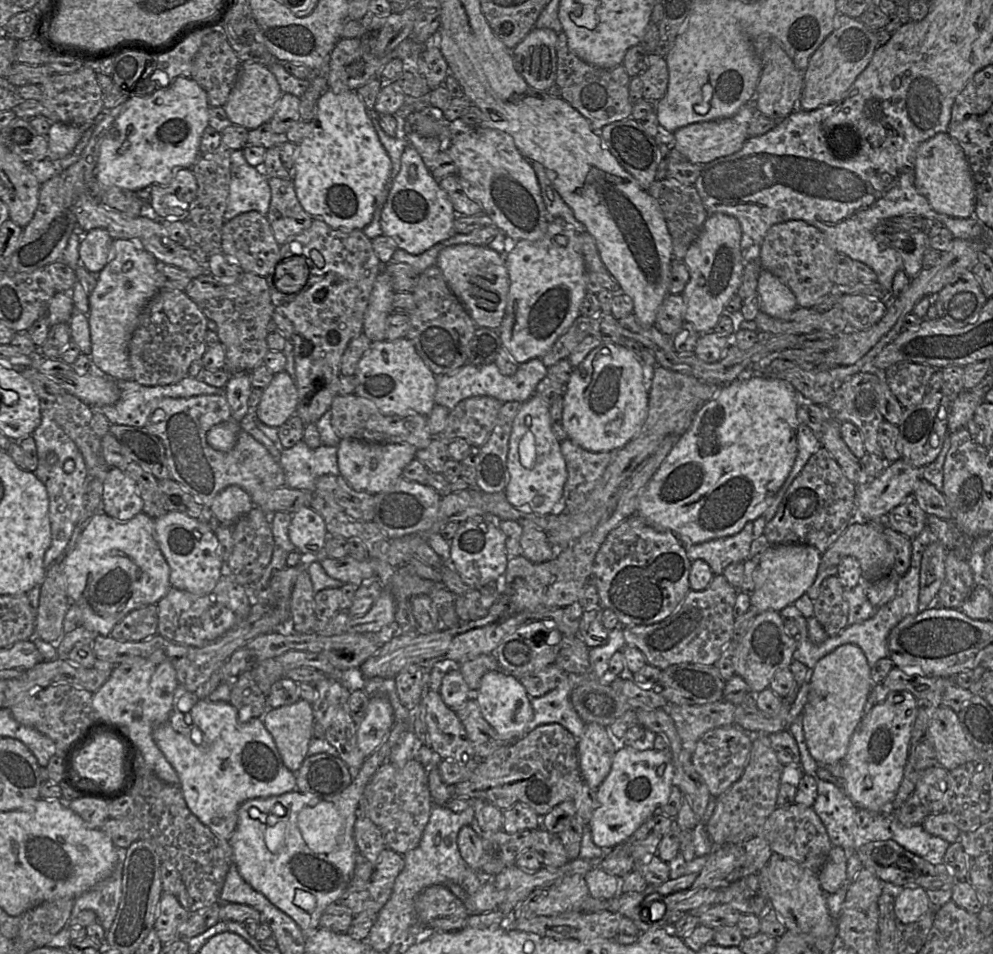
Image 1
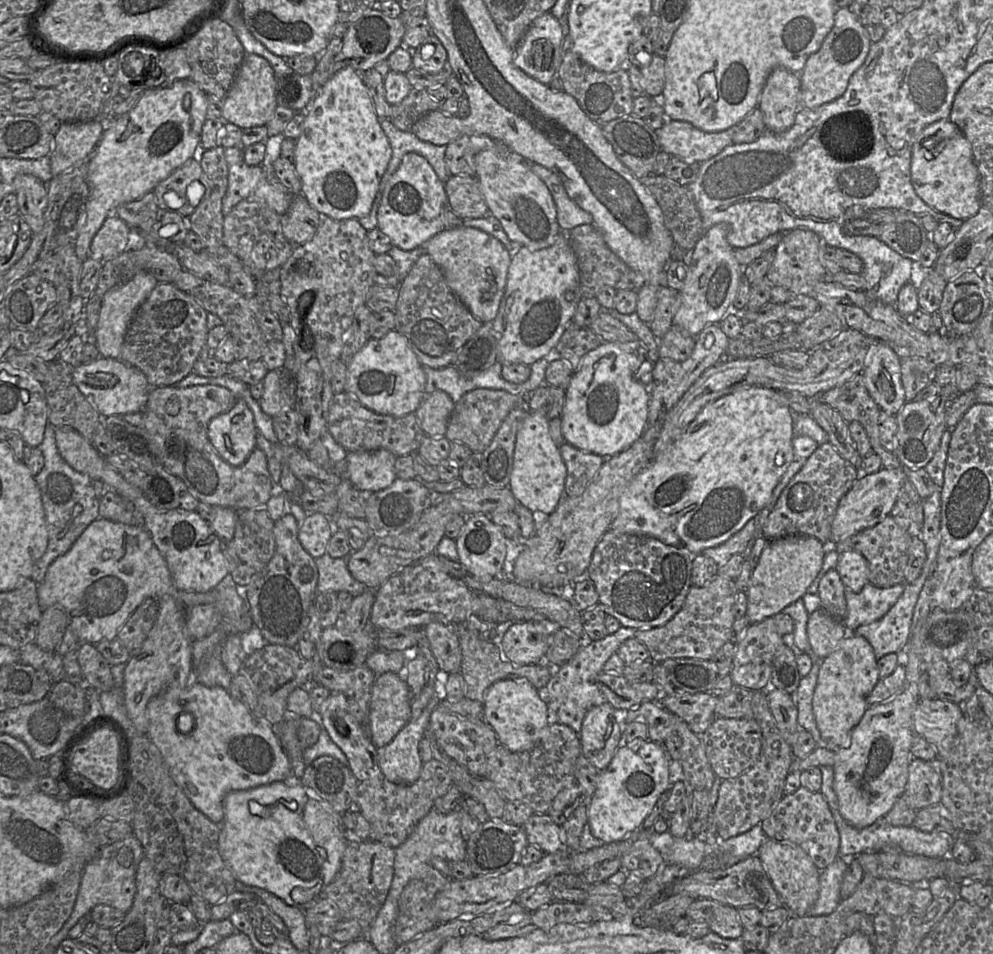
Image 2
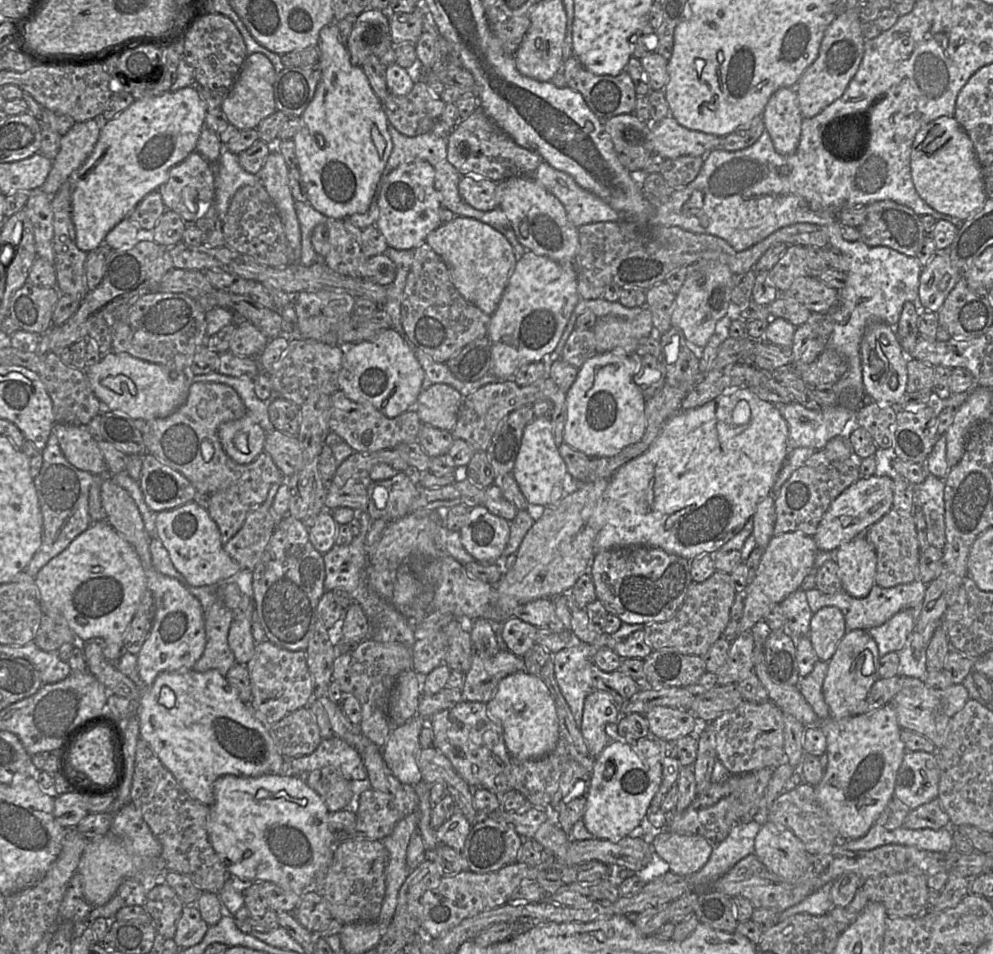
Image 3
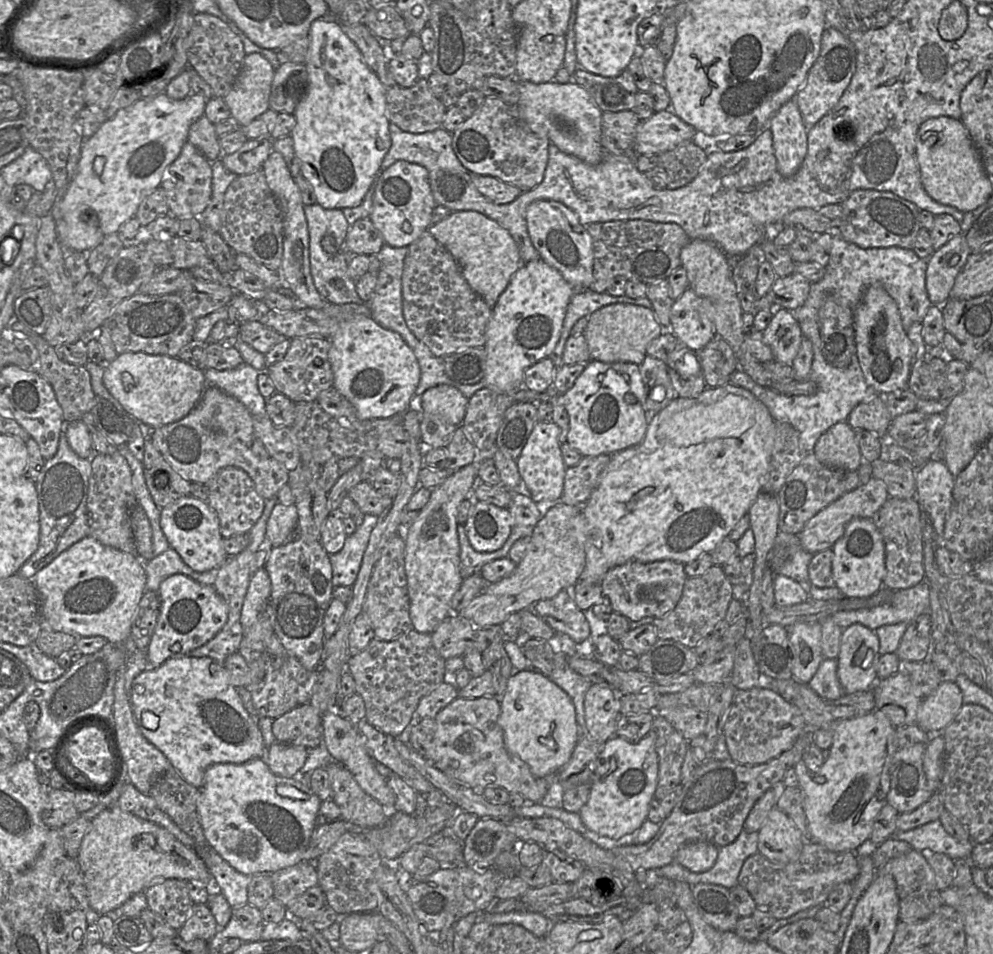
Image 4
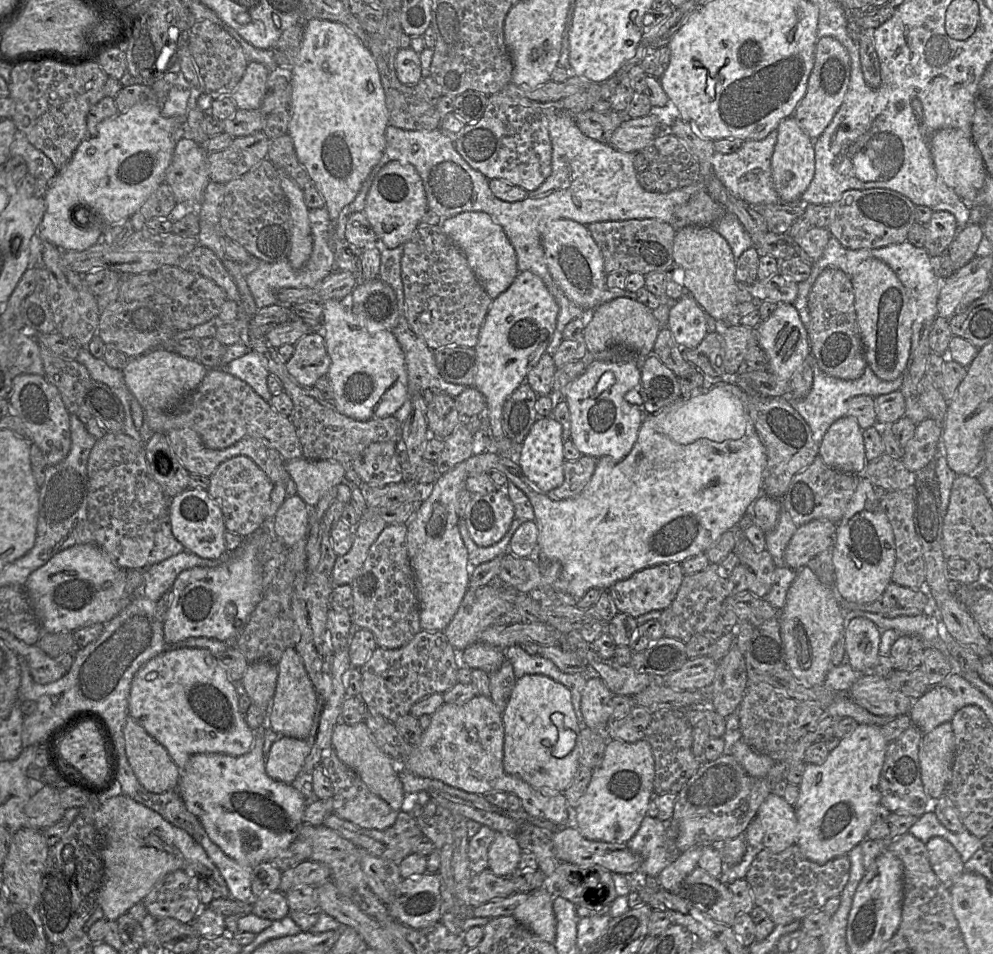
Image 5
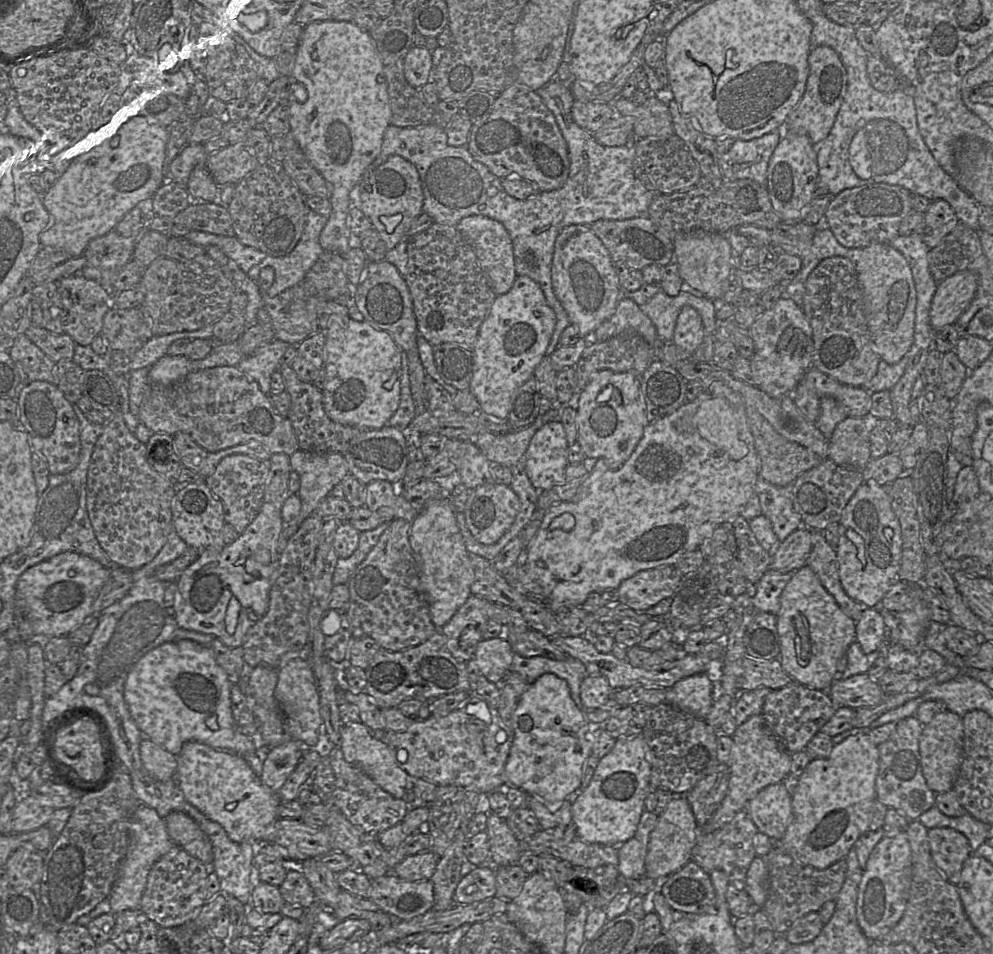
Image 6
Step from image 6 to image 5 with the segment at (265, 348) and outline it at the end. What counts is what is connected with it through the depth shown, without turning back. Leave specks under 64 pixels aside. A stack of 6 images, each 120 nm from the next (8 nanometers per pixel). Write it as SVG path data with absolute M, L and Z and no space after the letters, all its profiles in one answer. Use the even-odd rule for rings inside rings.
M254 350L226 364L222 370L247 383L265 401L271 401L273 395L267 386L270 374L267 362Z

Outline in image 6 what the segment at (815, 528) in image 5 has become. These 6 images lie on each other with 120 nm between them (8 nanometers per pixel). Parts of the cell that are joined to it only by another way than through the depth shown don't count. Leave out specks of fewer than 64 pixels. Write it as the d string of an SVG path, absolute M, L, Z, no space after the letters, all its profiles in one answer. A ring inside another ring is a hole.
M802 526L772 551L770 569L781 573L798 571L807 565L812 549L812 530Z

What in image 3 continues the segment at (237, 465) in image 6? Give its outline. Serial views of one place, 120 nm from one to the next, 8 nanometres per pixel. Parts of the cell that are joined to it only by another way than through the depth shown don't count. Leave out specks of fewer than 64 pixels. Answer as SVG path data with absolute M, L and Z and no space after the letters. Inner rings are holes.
M237 486L210 495L208 512L220 530L222 544L227 543L240 530L251 509L251 506L239 499Z

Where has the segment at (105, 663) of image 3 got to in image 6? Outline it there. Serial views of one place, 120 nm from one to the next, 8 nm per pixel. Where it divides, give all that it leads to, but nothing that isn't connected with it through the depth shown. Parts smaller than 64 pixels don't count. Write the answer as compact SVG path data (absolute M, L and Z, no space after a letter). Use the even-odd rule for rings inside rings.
M184 639L163 643L140 658L127 675L124 684L124 699L143 736L175 756L188 741L198 741L212 748L240 755L254 753L256 751L254 739L240 731L232 716L232 686L233 680L216 663L210 645Z

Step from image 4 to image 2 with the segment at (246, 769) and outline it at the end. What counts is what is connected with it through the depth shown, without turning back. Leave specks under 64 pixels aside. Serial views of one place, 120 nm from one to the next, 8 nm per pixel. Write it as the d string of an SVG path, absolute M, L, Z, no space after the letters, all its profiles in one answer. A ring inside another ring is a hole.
M283 781L231 791L225 795L223 807L224 819L220 824L218 847L236 881L264 889L282 899L287 905L305 912L309 903L320 896L322 890L333 881L340 870L348 845L342 832L343 814L336 812L327 800L323 800L312 789L302 784L289 787ZM308 800L317 801L331 818L332 832L325 842L314 842L303 821L303 807Z

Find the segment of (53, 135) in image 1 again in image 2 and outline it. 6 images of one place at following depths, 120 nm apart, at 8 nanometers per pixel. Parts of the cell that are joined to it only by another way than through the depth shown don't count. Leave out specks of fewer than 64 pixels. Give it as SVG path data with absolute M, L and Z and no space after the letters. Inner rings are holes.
M97 120L62 122L53 137L51 172L57 176L93 154L105 130L106 122Z

